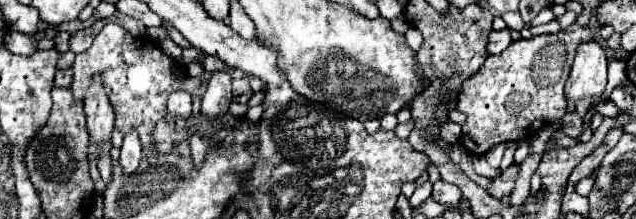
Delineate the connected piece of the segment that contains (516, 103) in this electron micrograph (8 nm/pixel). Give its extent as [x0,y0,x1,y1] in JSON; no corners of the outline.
[458,24,594,156]

